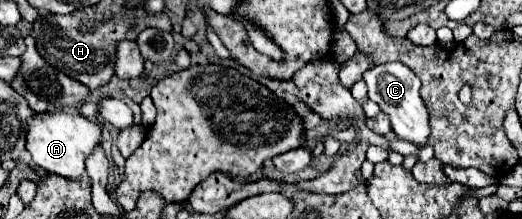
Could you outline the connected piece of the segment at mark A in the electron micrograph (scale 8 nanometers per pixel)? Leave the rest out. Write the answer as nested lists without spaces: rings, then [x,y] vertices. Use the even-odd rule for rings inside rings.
[[[36,113],[36,117],[28,121],[26,151],[32,155],[32,161],[50,175],[80,179],[80,175],[84,173],[84,161],[98,143],[100,125],[78,113]]]

